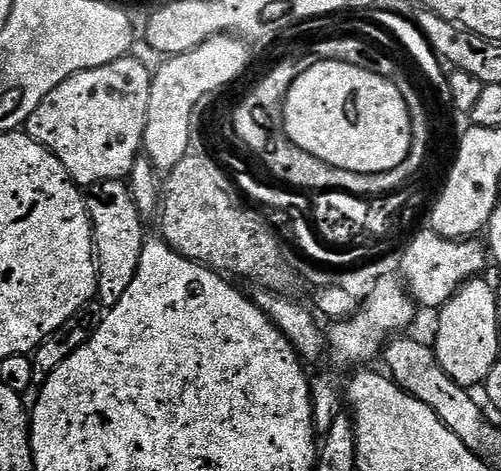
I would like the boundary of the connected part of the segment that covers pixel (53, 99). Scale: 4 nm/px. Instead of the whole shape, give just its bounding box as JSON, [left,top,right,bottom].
[24,55,151,187]

